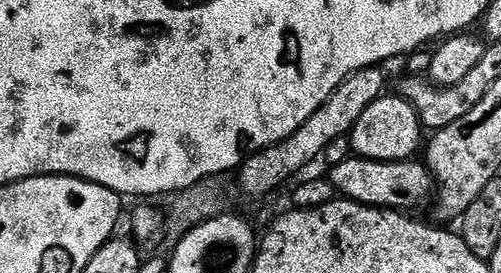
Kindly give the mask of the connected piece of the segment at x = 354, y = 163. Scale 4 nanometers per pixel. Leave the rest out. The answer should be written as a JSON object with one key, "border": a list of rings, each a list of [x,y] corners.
{"border":[[[358,156],[350,157],[335,163],[333,171],[328,171],[327,174],[334,191],[340,197],[348,198],[350,202],[409,212],[412,211],[412,206],[417,206],[420,202],[427,200],[429,202],[434,193],[435,183],[424,161],[384,162]]]}

